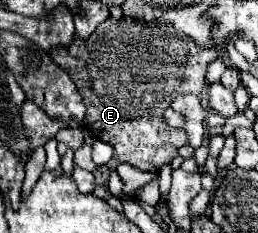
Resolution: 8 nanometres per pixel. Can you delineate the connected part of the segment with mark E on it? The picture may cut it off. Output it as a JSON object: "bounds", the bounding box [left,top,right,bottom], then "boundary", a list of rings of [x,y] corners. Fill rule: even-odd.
{"bounds":[52,19,218,185],"boundary":[[[114,19],[100,23],[88,39],[74,37],[70,47],[52,47],[52,59],[64,67],[64,71],[74,79],[82,101],[86,105],[86,127],[96,139],[114,145],[114,157],[110,163],[102,165],[96,175],[96,185],[108,185],[108,171],[116,169],[120,163],[130,163],[142,171],[160,171],[162,165],[170,163],[178,153],[178,147],[188,145],[188,135],[184,129],[174,129],[164,123],[164,111],[170,101],[184,93],[200,95],[204,85],[206,67],[218,57],[214,47],[198,47],[188,35],[174,31],[174,27],[158,23],[138,23],[136,19]]]}

